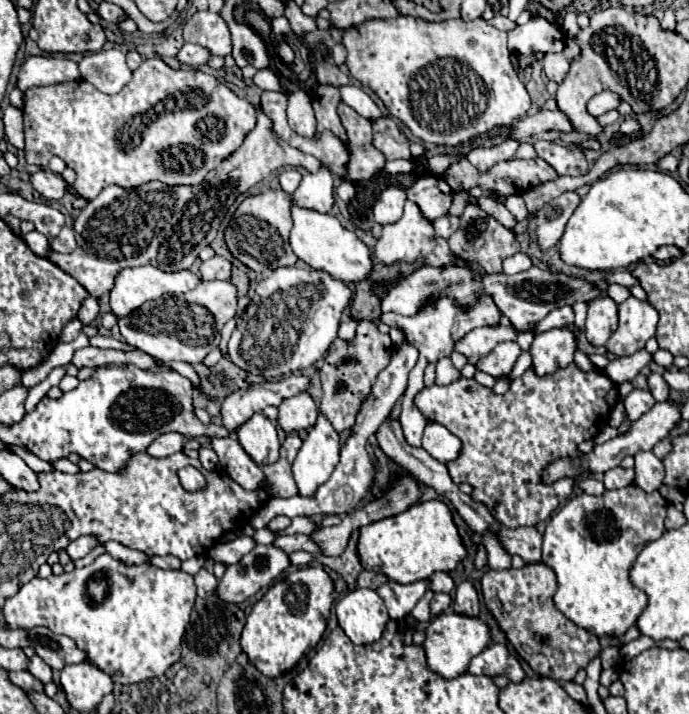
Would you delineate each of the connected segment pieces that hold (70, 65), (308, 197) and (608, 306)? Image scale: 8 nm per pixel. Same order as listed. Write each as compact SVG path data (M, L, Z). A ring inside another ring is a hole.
M31 56L19 70L17 88L25 92L31 86L49 86L79 78L81 78L79 66L73 60L53 56Z
M321 166L317 172L303 174L303 180L299 188L293 194L293 200L297 200L305 208L313 208L317 212L329 212L333 208L333 176L329 166Z
M609 296L589 302L585 334L593 346L603 346L617 328L617 304Z

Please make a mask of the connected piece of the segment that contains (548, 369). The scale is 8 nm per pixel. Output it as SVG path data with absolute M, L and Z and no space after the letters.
M553 328L543 334L535 334L531 344L533 370L539 376L551 374L557 368L565 368L565 364L573 362L573 354L577 350L575 332L569 328Z

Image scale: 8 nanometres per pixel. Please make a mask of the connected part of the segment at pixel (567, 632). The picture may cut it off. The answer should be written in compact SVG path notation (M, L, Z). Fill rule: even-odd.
M525 564L519 570L487 570L481 578L481 590L487 608L497 618L507 640L537 674L563 682L573 680L577 670L585 668L601 652L597 636L585 632L555 608L553 592L557 590L557 576L547 564Z

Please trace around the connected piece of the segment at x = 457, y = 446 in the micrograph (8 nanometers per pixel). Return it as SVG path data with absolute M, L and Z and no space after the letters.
M433 422L433 424L427 424L425 428L423 448L441 464L449 464L459 458L463 446L455 434L451 434L445 426Z

